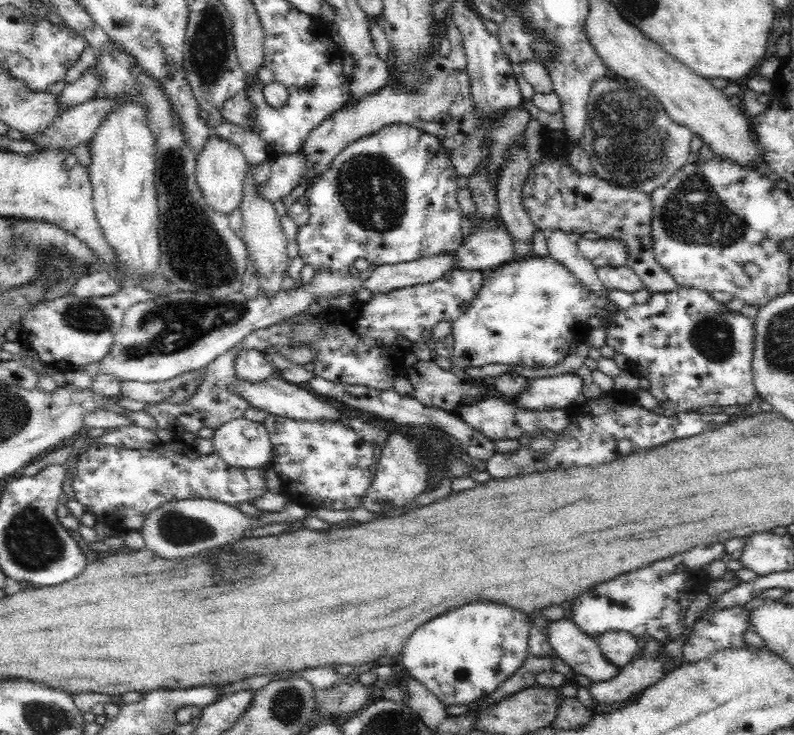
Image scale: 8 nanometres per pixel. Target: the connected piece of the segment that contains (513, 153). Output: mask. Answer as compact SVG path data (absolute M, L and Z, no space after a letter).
M515 145L514 148L508 148L506 150L506 162L504 165L503 174L500 181L496 186L495 199L497 200L497 212L499 217L506 227L508 227L508 233L514 237L514 252L518 259L529 259L534 257L535 254L530 253L532 246L529 245L532 242L532 233L535 226L534 221L530 219L526 207L522 204L522 188L527 184L527 178L529 176L529 169L531 168L530 162L526 158L524 145Z

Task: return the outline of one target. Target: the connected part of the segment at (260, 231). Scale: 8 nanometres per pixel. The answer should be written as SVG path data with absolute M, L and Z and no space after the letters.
M249 165L247 169L247 178L244 182L244 193L239 204L241 215L243 218L243 226L241 236L245 242L247 251L252 255L256 267L258 267L258 275L260 275L260 284L267 291L268 296L272 296L277 290L277 284L281 280L284 270L287 270L290 259L286 255L287 238L284 236L280 226L280 220L274 212L274 207L266 202L255 192L254 183L252 183L252 172L254 165Z

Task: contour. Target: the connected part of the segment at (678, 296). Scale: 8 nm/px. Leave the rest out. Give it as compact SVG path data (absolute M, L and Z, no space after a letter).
M679 286L676 290L651 293L647 302L632 303L628 310L612 316L607 326L606 344L628 360L628 370L651 383L651 393L660 408L683 413L700 406L743 406L759 397L753 383L754 320L730 310L708 291Z

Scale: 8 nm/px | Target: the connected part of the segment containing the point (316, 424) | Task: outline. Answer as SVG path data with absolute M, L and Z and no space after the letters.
M267 414L263 420L270 440L272 456L268 466L281 480L282 494L291 502L301 504L309 509L351 510L362 508L361 496L370 486L378 461L374 455L374 447L362 440L357 432L350 430L339 420L314 419L294 420L284 416Z

